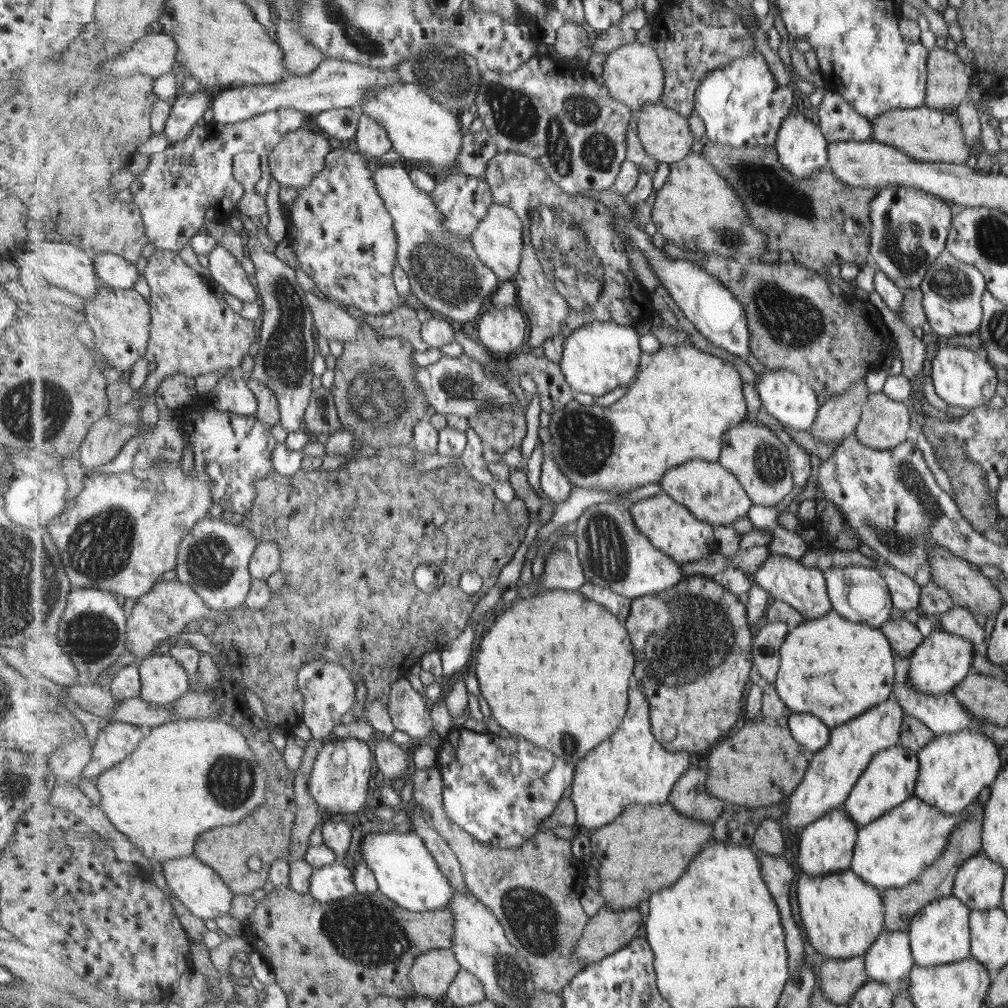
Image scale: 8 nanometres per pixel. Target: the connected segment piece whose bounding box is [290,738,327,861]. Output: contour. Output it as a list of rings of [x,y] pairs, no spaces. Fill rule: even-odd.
[[[311,739],[306,747],[306,753],[300,770],[296,773],[296,801],[298,802],[297,821],[293,829],[291,842],[291,861],[305,859],[307,850],[311,847],[313,832],[325,820],[320,815],[320,804],[312,797],[310,791],[311,775],[320,750],[327,740]]]

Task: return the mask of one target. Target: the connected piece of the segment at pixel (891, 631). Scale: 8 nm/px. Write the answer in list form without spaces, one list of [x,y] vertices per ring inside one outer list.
[[[905,617],[896,620],[886,620],[879,628],[888,638],[893,650],[897,651],[899,658],[907,658],[912,650],[923,641],[913,618]]]

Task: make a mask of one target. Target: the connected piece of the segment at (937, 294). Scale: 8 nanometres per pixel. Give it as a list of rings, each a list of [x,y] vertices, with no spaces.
[[[945,251],[932,263],[919,288],[922,292],[922,309],[932,334],[944,339],[953,335],[974,335],[977,332],[983,317],[979,298],[981,292],[988,290],[987,279],[981,270],[953,258]]]

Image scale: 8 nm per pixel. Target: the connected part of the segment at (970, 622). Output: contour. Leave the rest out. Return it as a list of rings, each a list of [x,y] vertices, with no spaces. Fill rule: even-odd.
[[[955,606],[953,610],[949,610],[949,614],[947,612],[939,614],[938,621],[943,631],[961,635],[963,638],[969,639],[973,647],[980,648],[984,637],[982,621],[979,621],[973,614],[969,613],[966,608]]]

